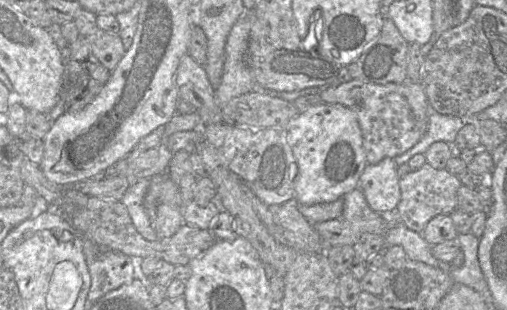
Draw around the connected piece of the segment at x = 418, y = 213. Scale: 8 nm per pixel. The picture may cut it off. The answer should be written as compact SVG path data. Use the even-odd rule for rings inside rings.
M425 163L416 171L410 171L399 181L400 201L396 212L401 223L409 230L422 233L427 223L438 215L450 215L457 209L457 192L461 186L459 179L446 169L435 169Z

